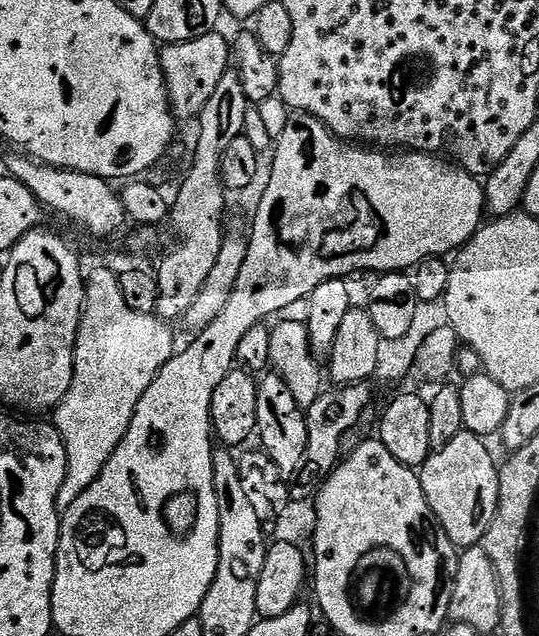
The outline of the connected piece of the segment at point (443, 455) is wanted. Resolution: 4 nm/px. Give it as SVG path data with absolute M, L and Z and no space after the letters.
M462 430L455 434L453 441L447 442L447 446L430 452L419 469L423 494L431 506L433 516L458 550L478 547L484 541L491 522L495 522L499 506L499 464L498 461L493 461L493 456L485 444L488 443L474 432Z

